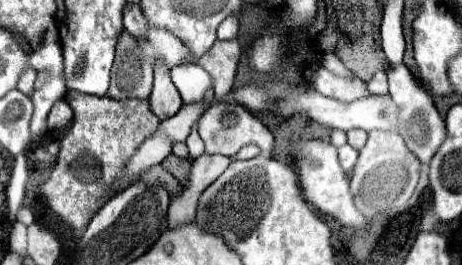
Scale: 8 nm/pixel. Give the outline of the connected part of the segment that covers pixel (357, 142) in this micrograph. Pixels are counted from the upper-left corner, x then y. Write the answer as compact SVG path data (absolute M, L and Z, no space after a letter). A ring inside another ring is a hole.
M349 130L347 132L347 142L355 148L355 150L361 150L367 142L367 132L365 130Z

